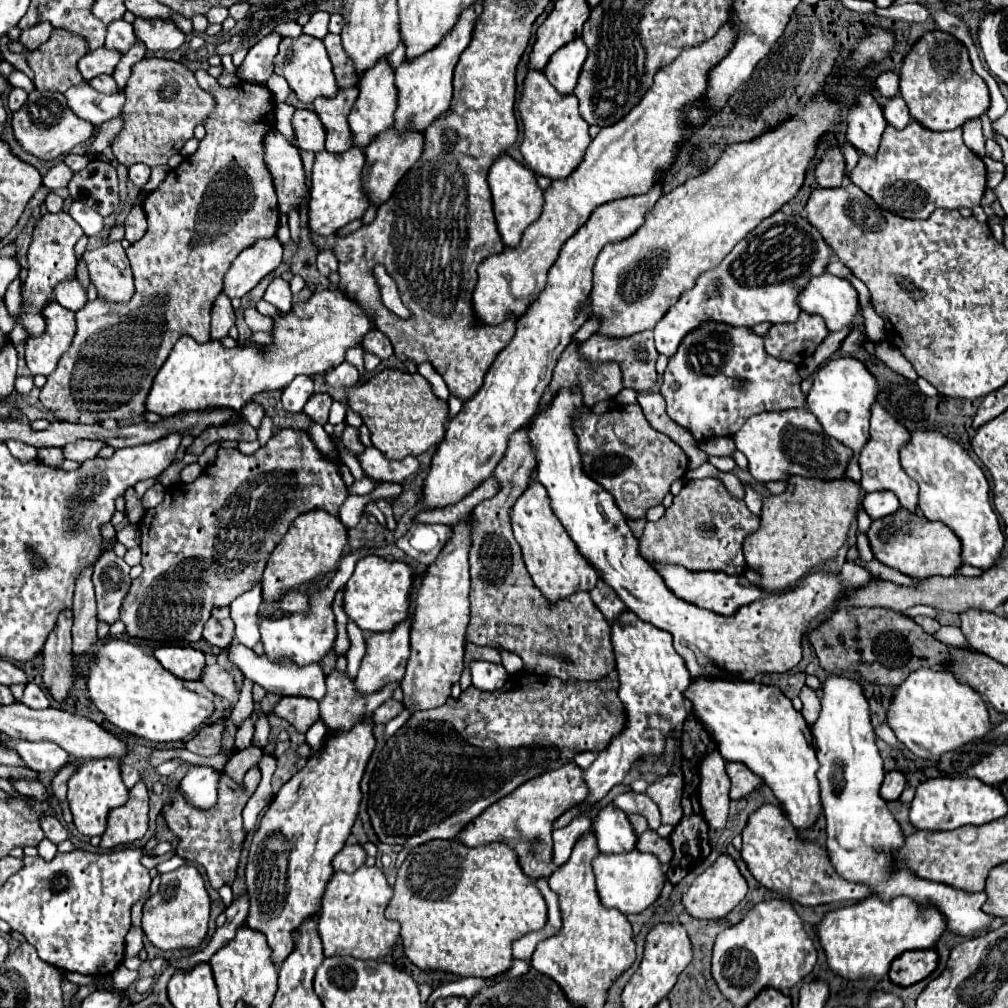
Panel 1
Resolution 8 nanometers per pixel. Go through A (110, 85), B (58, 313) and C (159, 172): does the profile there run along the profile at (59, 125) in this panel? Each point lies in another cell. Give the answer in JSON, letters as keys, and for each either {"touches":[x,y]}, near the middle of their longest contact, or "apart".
{"A":"apart","B":"apart","C":"apart"}

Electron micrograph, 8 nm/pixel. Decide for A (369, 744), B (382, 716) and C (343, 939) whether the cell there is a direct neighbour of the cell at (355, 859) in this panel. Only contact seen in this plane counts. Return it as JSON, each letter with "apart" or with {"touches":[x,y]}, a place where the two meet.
{"A":{"touches":[335,856]},"B":"apart","C":{"touches":[349,872]}}

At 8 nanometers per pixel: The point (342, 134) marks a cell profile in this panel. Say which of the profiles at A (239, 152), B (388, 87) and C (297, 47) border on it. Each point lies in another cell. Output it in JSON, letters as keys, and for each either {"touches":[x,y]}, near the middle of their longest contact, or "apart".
{"A":"apart","B":{"touches":[349,114]},"C":{"touches":[324,96]}}

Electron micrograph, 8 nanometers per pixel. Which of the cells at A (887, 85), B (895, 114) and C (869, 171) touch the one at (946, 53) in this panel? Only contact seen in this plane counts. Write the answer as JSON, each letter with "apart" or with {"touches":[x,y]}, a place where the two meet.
{"A":{"touches":[899,82]},"B":{"touches":[906,104]},"C":{"touches":[934,129]}}

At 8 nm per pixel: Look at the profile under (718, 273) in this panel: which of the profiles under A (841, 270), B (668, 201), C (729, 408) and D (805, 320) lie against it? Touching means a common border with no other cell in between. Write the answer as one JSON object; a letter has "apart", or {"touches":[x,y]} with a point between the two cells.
{"A":{"touches":[828,263]},"B":{"touches":[715,266]},"C":{"touches":[706,321]},"D":{"touches":[789,322]}}

